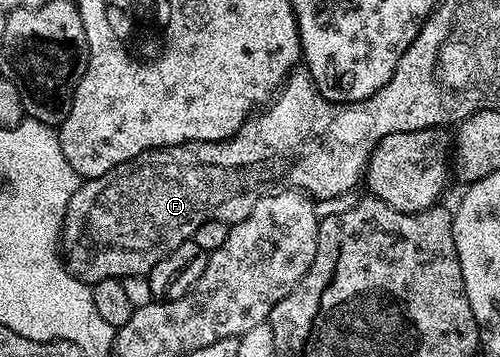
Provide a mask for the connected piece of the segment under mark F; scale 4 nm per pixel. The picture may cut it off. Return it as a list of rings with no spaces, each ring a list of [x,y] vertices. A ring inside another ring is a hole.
[[[414,40],[412,46],[403,54],[403,58],[389,82],[384,84],[371,98],[360,100],[354,104],[335,104],[327,98],[323,98],[323,94],[319,94],[319,90],[308,71],[294,70],[289,73],[289,79],[285,81],[272,103],[246,120],[244,126],[238,130],[237,135],[232,140],[192,140],[186,144],[176,144],[170,148],[154,148],[144,152],[142,156],[136,156],[119,166],[115,166],[115,170],[111,170],[99,178],[85,180],[78,187],[77,193],[71,198],[65,215],[61,247],[66,268],[72,276],[77,276],[90,286],[98,284],[101,280],[121,280],[126,276],[145,276],[163,257],[174,252],[179,245],[192,240],[195,230],[199,230],[199,226],[203,226],[205,220],[221,220],[230,226],[238,224],[243,218],[247,218],[247,214],[251,214],[257,199],[260,196],[268,196],[271,190],[296,188],[312,196],[314,201],[342,196],[347,191],[346,185],[329,184],[329,168],[333,172],[354,172],[357,178],[364,177],[365,169],[369,167],[369,159],[379,146],[379,142],[383,142],[383,138],[387,138],[387,134],[449,126],[452,125],[452,120],[460,122],[475,115],[474,108],[465,108],[465,104],[461,104],[461,92],[457,92],[457,84],[453,84],[453,76],[445,76],[445,80],[437,80],[437,60],[445,60],[445,56],[441,56],[441,44],[420,44],[420,42]]]

